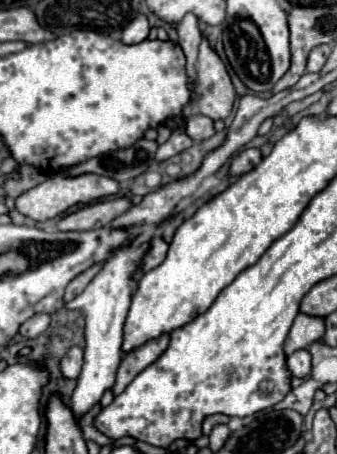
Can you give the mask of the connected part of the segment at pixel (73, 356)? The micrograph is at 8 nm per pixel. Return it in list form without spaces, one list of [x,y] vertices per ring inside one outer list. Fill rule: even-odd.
[[[72,347],[64,359],[60,361],[60,369],[64,373],[64,377],[68,379],[78,379],[80,375],[80,369],[82,369],[82,363],[84,363],[84,349],[82,347]]]

